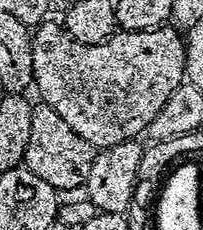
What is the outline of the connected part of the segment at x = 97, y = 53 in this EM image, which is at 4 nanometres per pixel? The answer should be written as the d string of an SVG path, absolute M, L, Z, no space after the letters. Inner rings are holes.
M44 22L32 32L32 82L35 91L40 91L39 99L45 104L49 104L54 110L58 110L59 116L71 126L77 134L82 134L82 138L86 138L86 142L90 142L93 148L99 150L101 148L109 148L115 144L121 144L127 140L135 140L150 126L150 122L154 122L154 118L158 114L158 110L162 110L162 106L166 106L166 98L170 98L170 94L174 94L174 90L178 90L178 86L185 83L184 74L184 36L176 33L172 26L155 28L152 32L121 32L117 31L108 41L102 44L83 44L78 42L71 34L64 29L59 23L48 24Z

